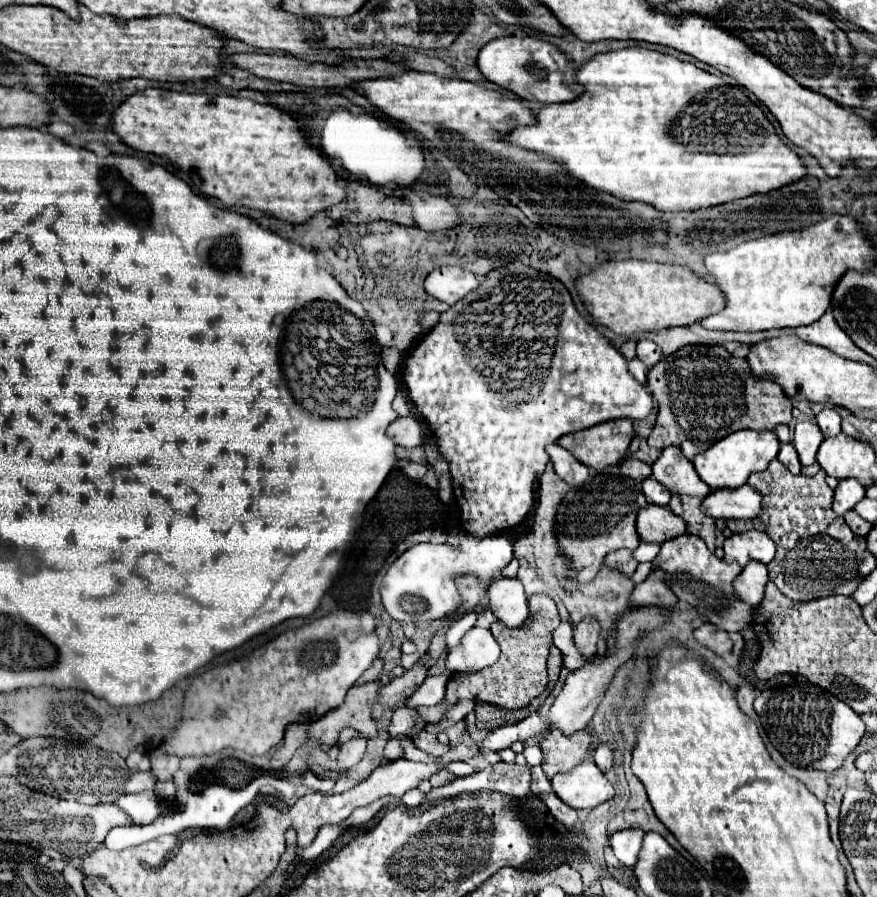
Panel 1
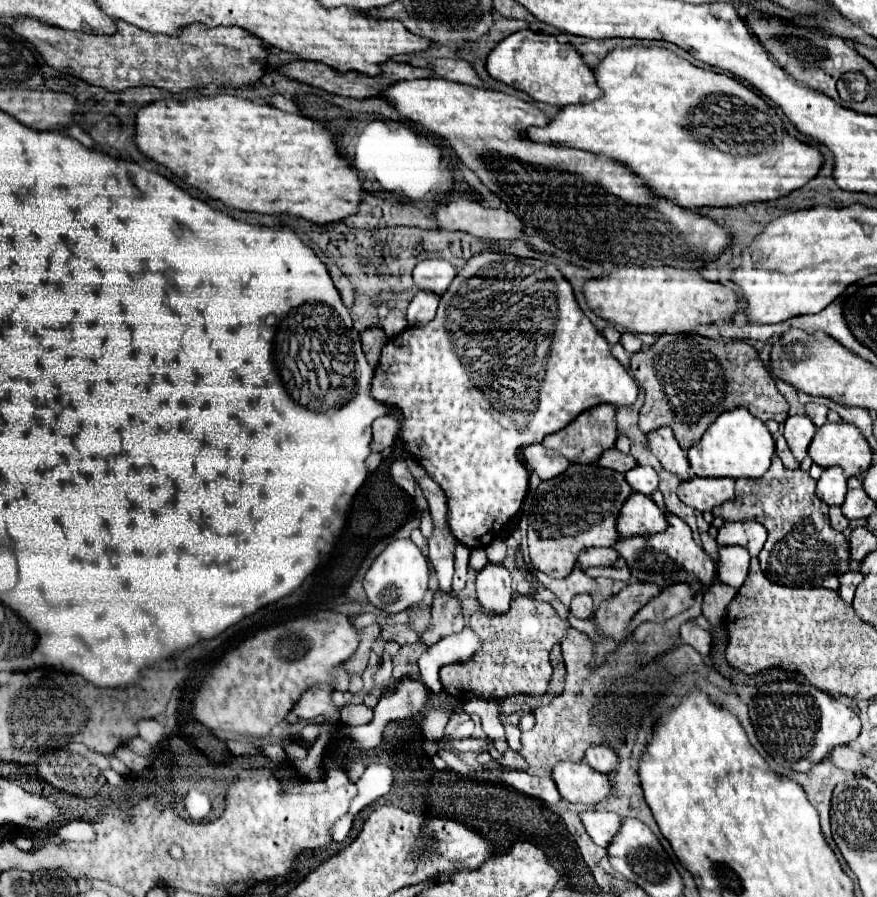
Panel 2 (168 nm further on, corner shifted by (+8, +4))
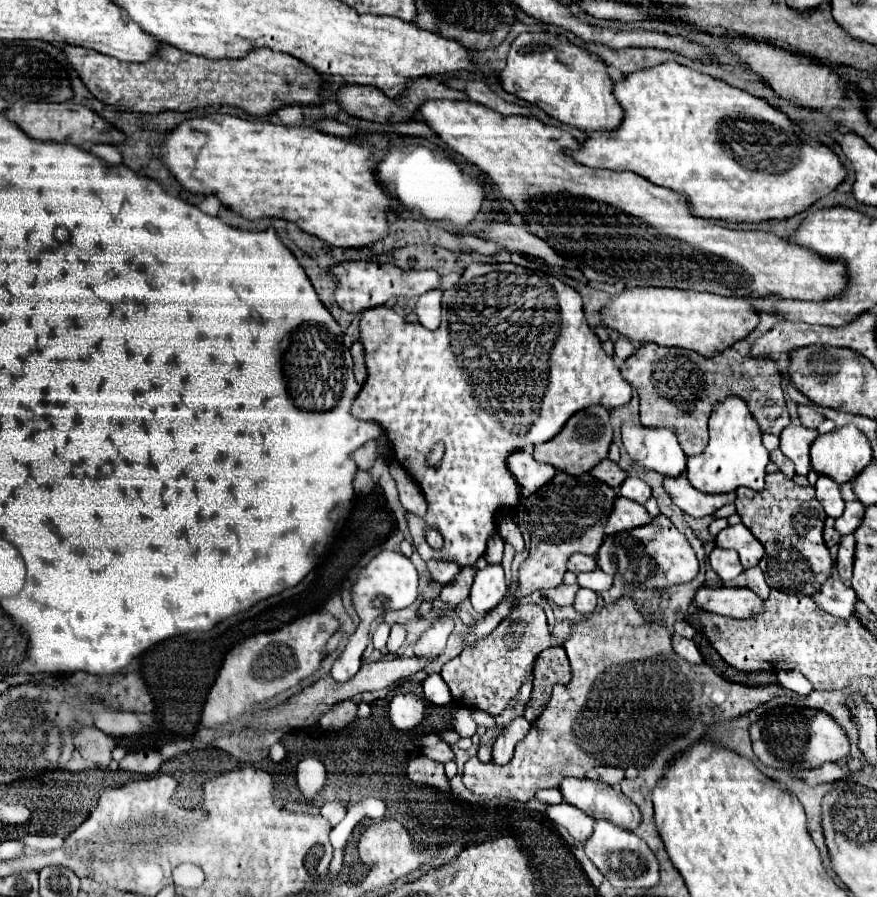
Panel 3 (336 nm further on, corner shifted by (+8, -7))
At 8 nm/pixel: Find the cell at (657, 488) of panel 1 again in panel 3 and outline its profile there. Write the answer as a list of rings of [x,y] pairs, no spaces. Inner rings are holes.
[[[627,477],[621,487],[619,487],[619,493],[621,497],[627,497],[631,501],[637,501],[637,503],[645,503],[649,497],[651,497],[651,487],[641,481],[641,479],[633,479],[633,477]]]

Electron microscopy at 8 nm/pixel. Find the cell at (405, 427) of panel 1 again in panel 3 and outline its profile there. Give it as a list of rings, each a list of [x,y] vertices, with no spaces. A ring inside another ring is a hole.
[[[367,441],[363,447],[359,447],[357,451],[351,453],[351,459],[357,463],[359,471],[367,471],[371,469],[371,465],[377,461],[377,443],[375,441]]]

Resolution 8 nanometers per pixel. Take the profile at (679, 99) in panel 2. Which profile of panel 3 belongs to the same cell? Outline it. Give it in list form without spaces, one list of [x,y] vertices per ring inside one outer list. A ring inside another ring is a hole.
[[[675,61],[629,73],[625,81],[615,83],[615,97],[625,109],[621,127],[611,133],[591,133],[571,157],[595,169],[633,171],[653,185],[683,193],[689,199],[691,213],[697,217],[723,219],[727,223],[783,221],[803,213],[847,179],[847,169],[829,147],[819,141],[815,141],[815,147],[803,143],[795,131],[795,123],[765,99]],[[781,153],[789,155],[785,163],[779,163]]]

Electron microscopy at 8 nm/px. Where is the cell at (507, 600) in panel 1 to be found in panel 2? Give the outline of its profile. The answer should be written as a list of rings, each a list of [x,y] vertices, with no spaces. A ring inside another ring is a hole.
[[[487,564],[475,580],[477,600],[481,606],[493,614],[509,612],[513,592],[511,592],[511,574],[505,566]]]

